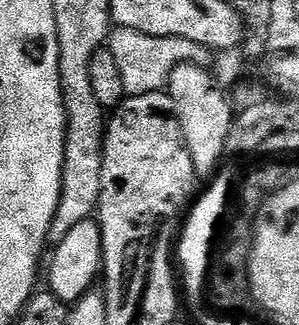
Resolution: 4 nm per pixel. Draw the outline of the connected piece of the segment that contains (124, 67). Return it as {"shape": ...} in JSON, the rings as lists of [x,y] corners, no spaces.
{"shape":[[[117,27],[109,35],[106,46],[114,54],[118,62],[118,70],[122,74],[122,86],[128,96],[141,96],[151,92],[159,92],[168,83],[172,72],[179,64],[207,65],[209,49],[182,38],[169,36],[147,36],[129,28]]]}

